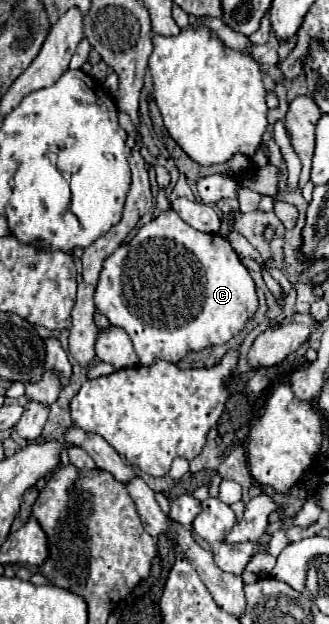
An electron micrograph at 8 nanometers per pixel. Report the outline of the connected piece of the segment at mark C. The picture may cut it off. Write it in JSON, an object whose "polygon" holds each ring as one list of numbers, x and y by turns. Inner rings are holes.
{"polygon":[[172,208,162,212,158,218,154,218,152,222,148,222,146,226,142,226,138,230,138,234,128,242,128,244,122,244,120,248,116,248,106,260,104,260,104,266,102,266,102,272,100,272,100,280,98,280,98,286,96,286,96,292,94,292,94,304,96,308,110,320,110,324,122,328,128,332,130,340,134,342,134,350,140,358,140,364,152,364,154,360,168,360,168,362,178,362,182,360,182,356,190,350,204,350,204,348,210,348,214,344,226,344,232,336,236,336,246,320,256,312,258,308,258,296,256,296,256,286,254,286,254,280,250,276,250,272,242,266,238,254,232,250,230,242,218,234,204,234,204,232,198,232,194,230,192,226,188,226],[176,248,178,248,178,284,176,284]]}

